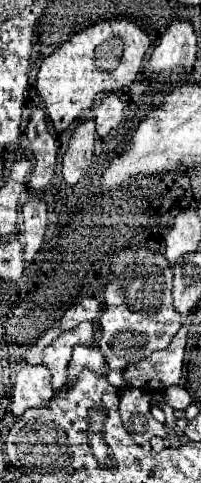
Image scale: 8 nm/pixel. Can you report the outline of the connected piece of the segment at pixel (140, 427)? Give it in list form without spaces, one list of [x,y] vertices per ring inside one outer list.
[[[125,387],[121,391],[121,405],[119,405],[121,421],[127,433],[133,437],[135,443],[145,443],[151,437],[165,437],[163,423],[159,423],[151,415],[151,397],[143,389]]]

